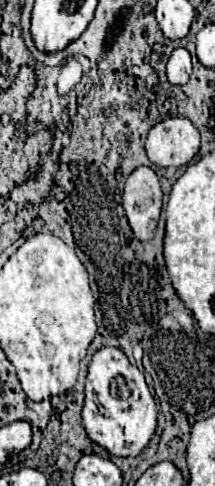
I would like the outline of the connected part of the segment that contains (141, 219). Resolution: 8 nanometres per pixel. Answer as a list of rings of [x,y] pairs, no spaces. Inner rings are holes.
[[[140,166],[128,176],[122,192],[122,204],[134,236],[140,242],[152,240],[162,210],[160,180],[152,168]]]

